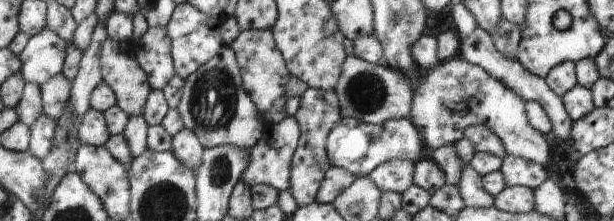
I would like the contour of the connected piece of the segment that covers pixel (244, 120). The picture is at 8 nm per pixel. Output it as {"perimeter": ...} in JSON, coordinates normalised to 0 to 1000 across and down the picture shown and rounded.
{"perimeter":[[[376,208],[360,213],[350,258],[308,339],[295,398],[295,448],[287,489],[300,575],[316,602],[332,674],[373,652],[406,679],[430,611],[420,484],[396,394],[384,249]]]}

